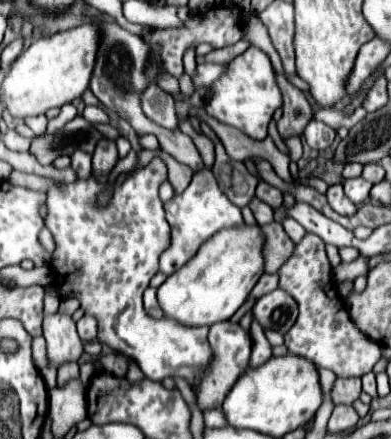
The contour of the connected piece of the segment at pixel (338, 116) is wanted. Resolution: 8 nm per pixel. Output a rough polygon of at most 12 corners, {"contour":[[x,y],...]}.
{"contour":[[365,108],[351,116],[339,110],[317,110],[313,118],[323,120],[331,128],[353,128],[367,116]]}

